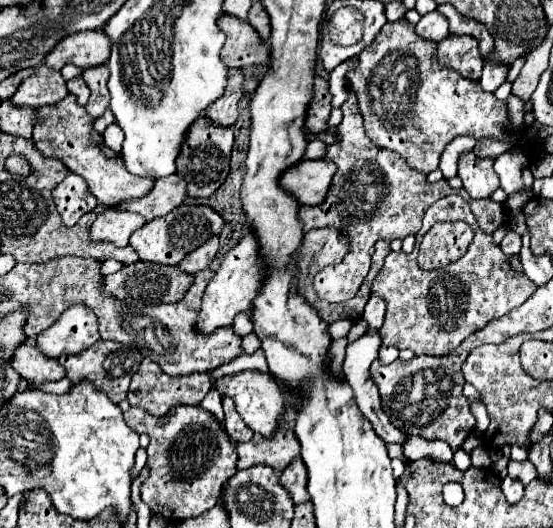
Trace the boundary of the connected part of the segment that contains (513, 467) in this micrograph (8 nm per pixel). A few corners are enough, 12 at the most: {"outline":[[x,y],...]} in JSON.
{"outline":[[509,461],[509,477],[527,485],[537,477],[533,463]]}

